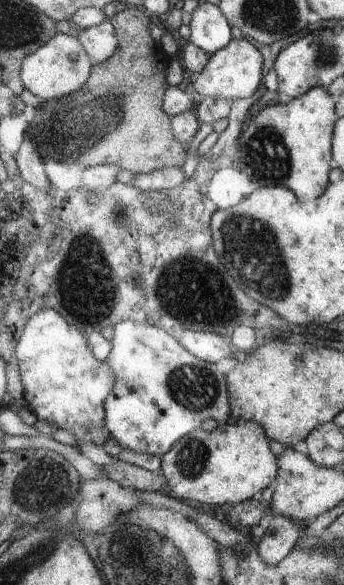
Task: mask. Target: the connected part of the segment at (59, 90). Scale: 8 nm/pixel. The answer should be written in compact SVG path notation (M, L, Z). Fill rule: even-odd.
M58 32L23 61L22 80L30 93L42 99L60 99L78 91L91 77L94 62L77 37Z

